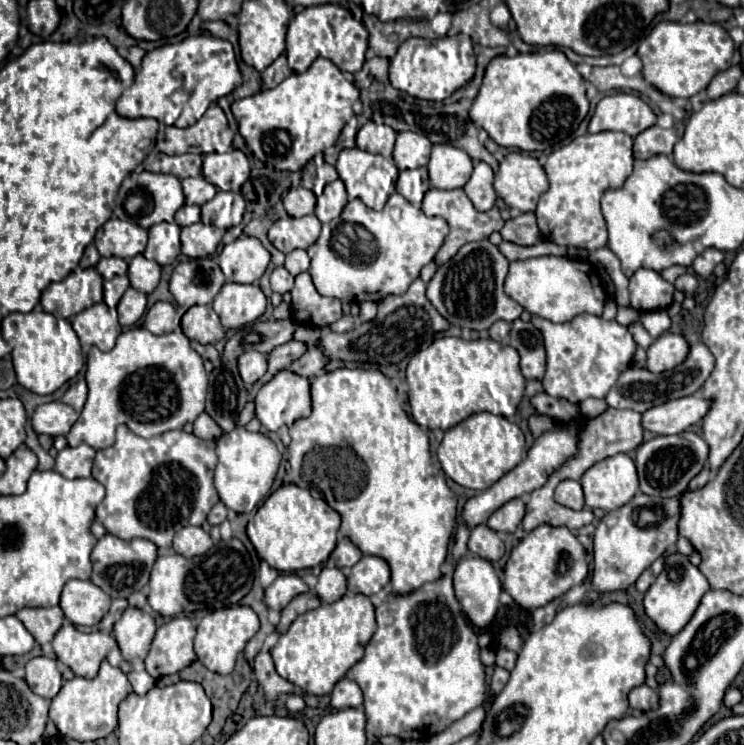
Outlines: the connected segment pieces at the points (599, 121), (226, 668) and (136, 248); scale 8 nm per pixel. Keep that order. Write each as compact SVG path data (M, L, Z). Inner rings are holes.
M610 94L604 96L594 116L590 118L588 132L604 132L604 130L620 130L628 136L638 136L642 130L656 124L656 116L652 108L632 94Z
M234 604L216 612L207 612L198 624L198 634L194 638L194 652L198 660L212 672L230 674L234 670L238 654L244 650L246 642L258 632L258 616L252 608Z
M110 218L94 238L94 244L100 256L118 256L118 258L132 258L142 254L146 248L148 230L140 228L136 222Z

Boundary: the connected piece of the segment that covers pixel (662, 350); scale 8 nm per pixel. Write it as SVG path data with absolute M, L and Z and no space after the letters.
M662 334L654 344L648 348L648 362L646 368L650 372L664 372L670 370L686 360L690 352L690 344L682 334Z

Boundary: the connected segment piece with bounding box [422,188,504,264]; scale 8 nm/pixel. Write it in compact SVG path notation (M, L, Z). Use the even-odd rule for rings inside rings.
M430 188L430 192L426 192L424 200L422 200L422 212L426 216L440 216L448 222L450 226L450 232L448 236L444 238L444 244L440 246L440 250L436 252L436 262L438 264L444 264L446 260L450 260L464 244L468 242L478 242L478 240L484 240L488 238L492 232L498 232L504 224L502 216L500 216L500 210L498 208L492 208L490 212L478 212L472 204L470 204L470 198L466 196L466 192L462 188L456 188L456 190L438 190L438 188Z

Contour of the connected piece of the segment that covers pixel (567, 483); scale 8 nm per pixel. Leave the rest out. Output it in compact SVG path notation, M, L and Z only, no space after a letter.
M562 480L556 486L556 494L554 500L562 506L568 506L572 510L582 510L584 508L584 494L582 494L582 486L576 480Z

